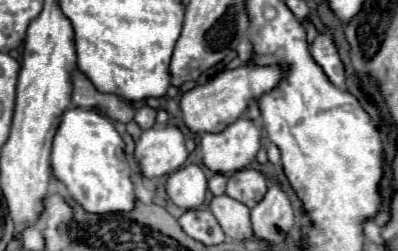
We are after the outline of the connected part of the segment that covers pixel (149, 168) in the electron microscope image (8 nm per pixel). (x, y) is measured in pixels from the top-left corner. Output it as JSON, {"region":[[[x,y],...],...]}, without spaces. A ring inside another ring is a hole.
{"region":[[[171,124],[143,130],[135,144],[135,162],[147,178],[159,178],[179,170],[187,156],[185,134]]]}

